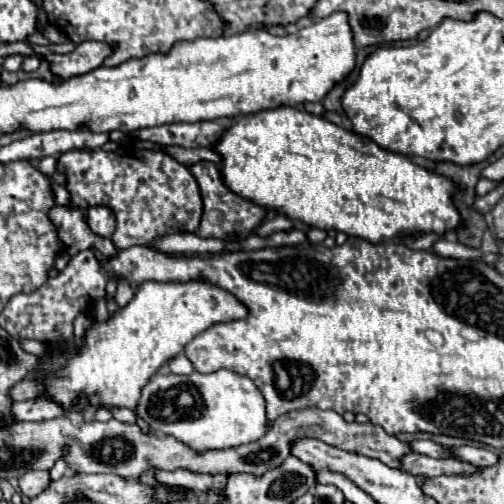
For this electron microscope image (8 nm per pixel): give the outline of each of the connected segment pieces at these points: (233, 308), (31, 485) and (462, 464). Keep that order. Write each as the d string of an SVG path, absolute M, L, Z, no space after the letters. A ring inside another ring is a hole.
M192 279L186 283L144 281L138 285L134 299L126 307L120 307L106 321L94 321L90 325L90 329L84 333L84 341L80 347L70 341L46 341L48 351L40 355L38 369L34 371L34 377L42 383L42 391L38 393L38 397L46 397L62 405L64 411L82 411L86 407L104 407L108 411L116 407L134 409L150 377L156 375L164 363L180 355L184 347L198 333L206 331L210 325L216 325L222 321L234 321L242 317L246 317L246 305L242 305L242 301L238 301L232 293L228 293L226 289L220 289L210 281L204 281L204 279ZM52 351L60 351L60 355L64 357L60 367L54 367Z
M28 471L20 477L20 491L26 497L36 497L38 493L42 493L42 489L48 489L50 481L52 479L48 471Z
M412 453L412 455L406 455L402 459L402 471L408 471L412 475L426 475L426 477L440 477L440 475L454 475L454 473L478 473L478 469L482 467L476 467L476 465L466 465L466 461L458 461L456 457L452 459L432 459L428 455L420 455L420 453Z

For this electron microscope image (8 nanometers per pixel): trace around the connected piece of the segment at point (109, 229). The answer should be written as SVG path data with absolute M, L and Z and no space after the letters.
M96 205L96 207L88 209L88 225L90 225L92 233L110 239L116 229L116 217L114 217L112 209Z

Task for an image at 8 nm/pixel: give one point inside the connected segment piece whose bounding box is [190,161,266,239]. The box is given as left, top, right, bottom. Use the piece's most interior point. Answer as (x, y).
(225, 213)

